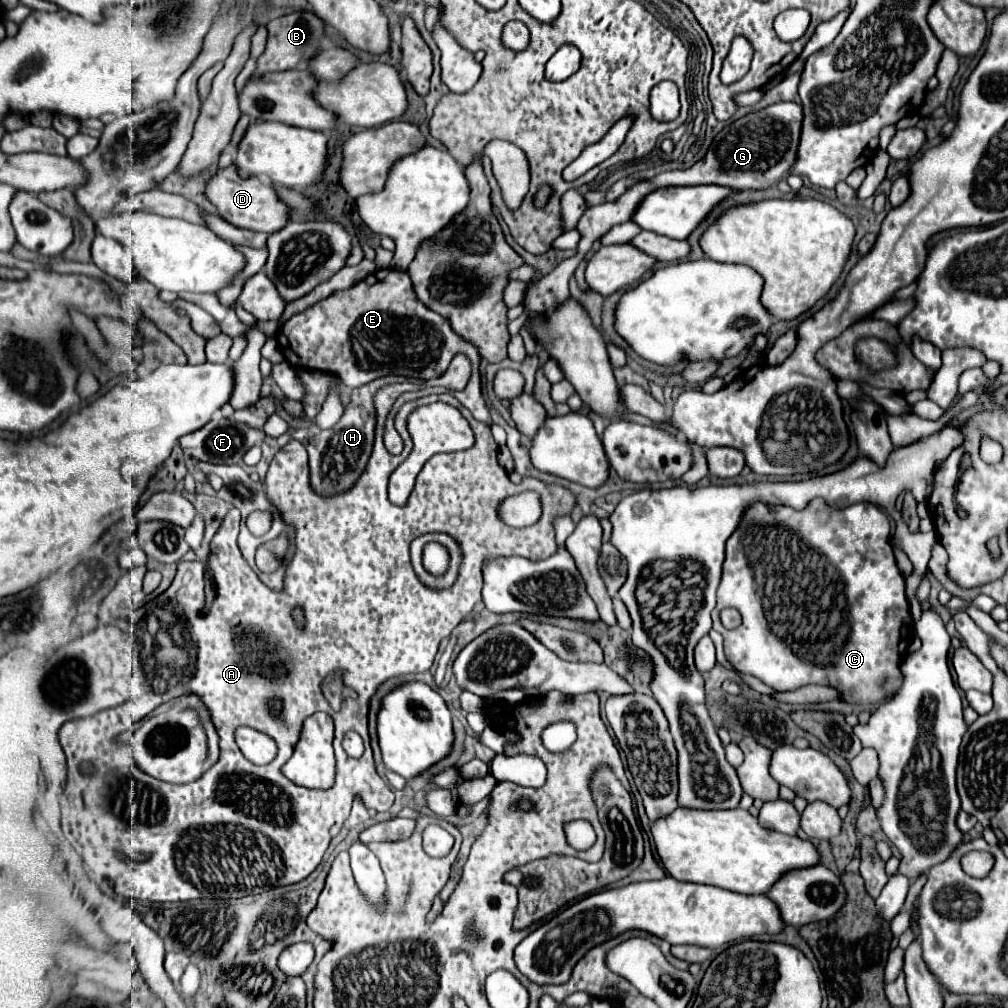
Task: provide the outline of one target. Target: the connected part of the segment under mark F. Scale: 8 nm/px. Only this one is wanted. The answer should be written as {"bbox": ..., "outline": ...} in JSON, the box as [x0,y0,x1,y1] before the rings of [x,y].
{"bbox":[181,415,265,463],"outline":[[[215,415],[207,425],[203,425],[199,431],[193,431],[189,435],[181,437],[181,447],[185,451],[185,457],[191,455],[199,461],[209,461],[209,463],[241,463],[243,455],[249,451],[253,445],[261,445],[265,439],[265,431],[261,429],[251,429],[249,425],[239,425],[237,421],[229,421],[221,415]]]}

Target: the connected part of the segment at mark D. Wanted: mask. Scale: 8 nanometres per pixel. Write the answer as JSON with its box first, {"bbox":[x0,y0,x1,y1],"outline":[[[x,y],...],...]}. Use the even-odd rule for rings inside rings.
{"bbox":[207,165,287,235],"outline":[[[235,165],[217,171],[217,175],[207,185],[207,199],[217,207],[219,215],[227,223],[241,227],[241,229],[263,231],[263,233],[271,235],[287,225],[287,205],[283,205],[283,201],[279,201],[279,197],[275,197],[275,189],[271,185],[261,183],[257,177],[241,179],[237,175]]]}

